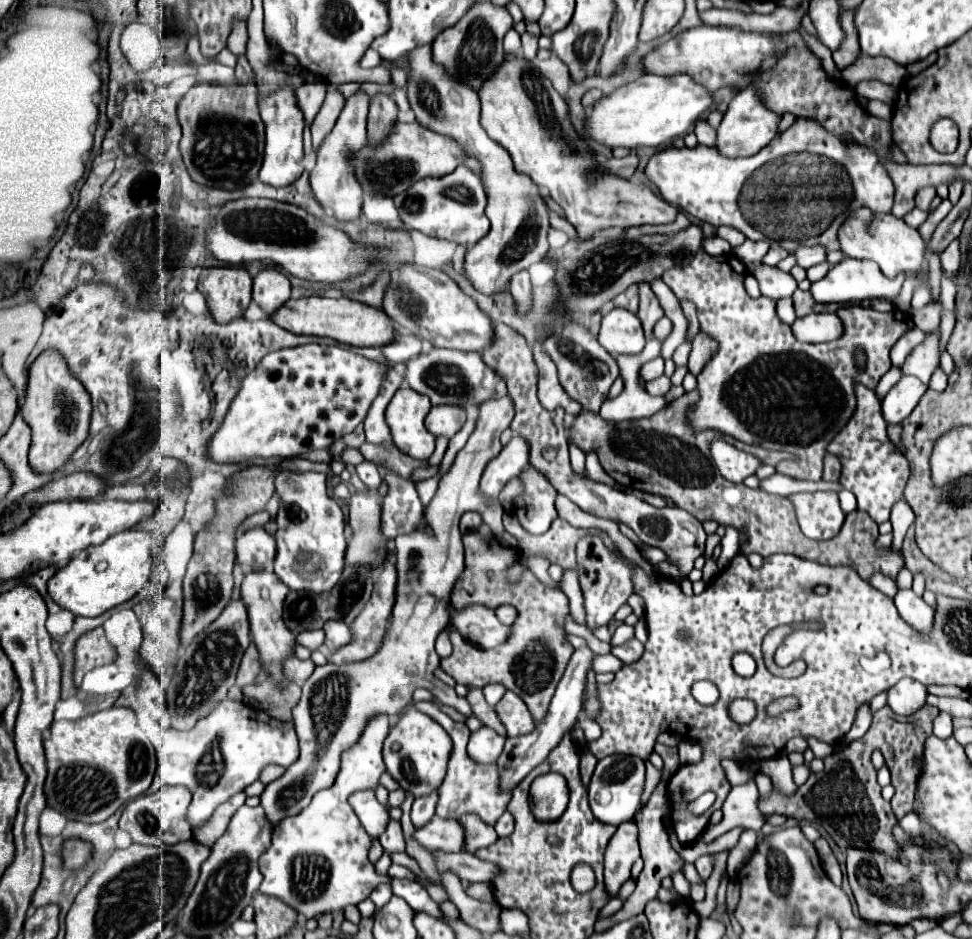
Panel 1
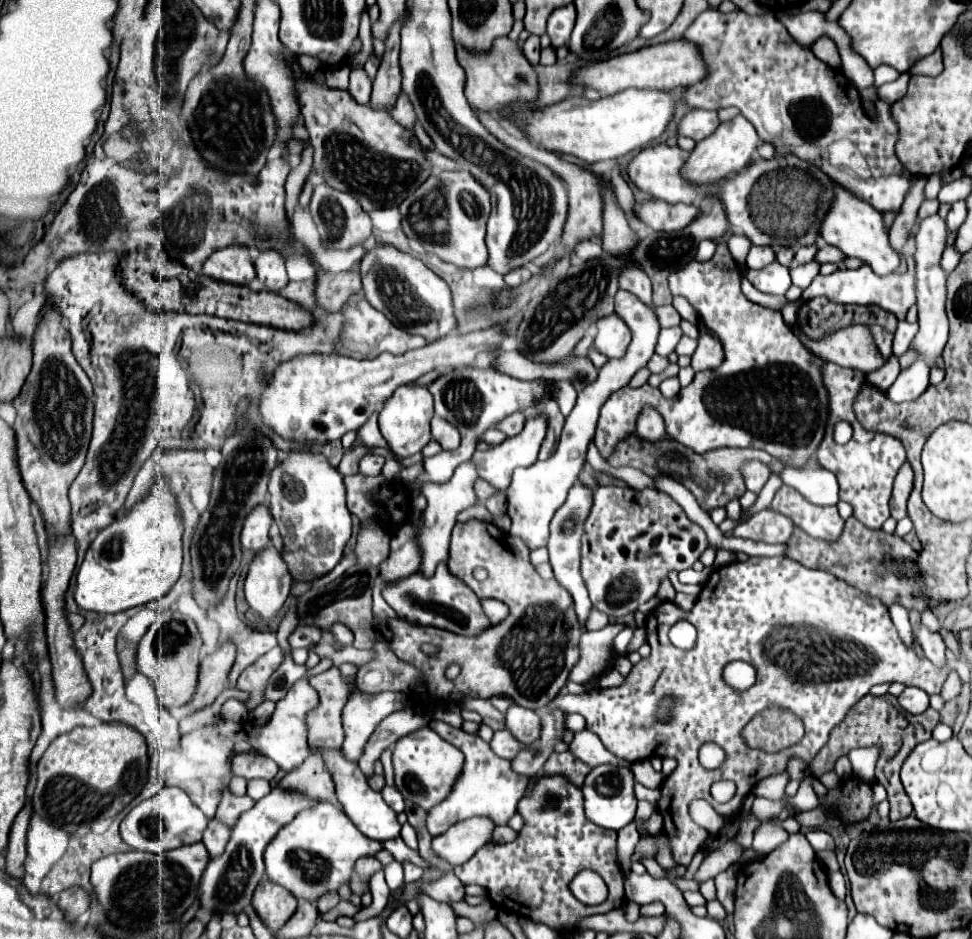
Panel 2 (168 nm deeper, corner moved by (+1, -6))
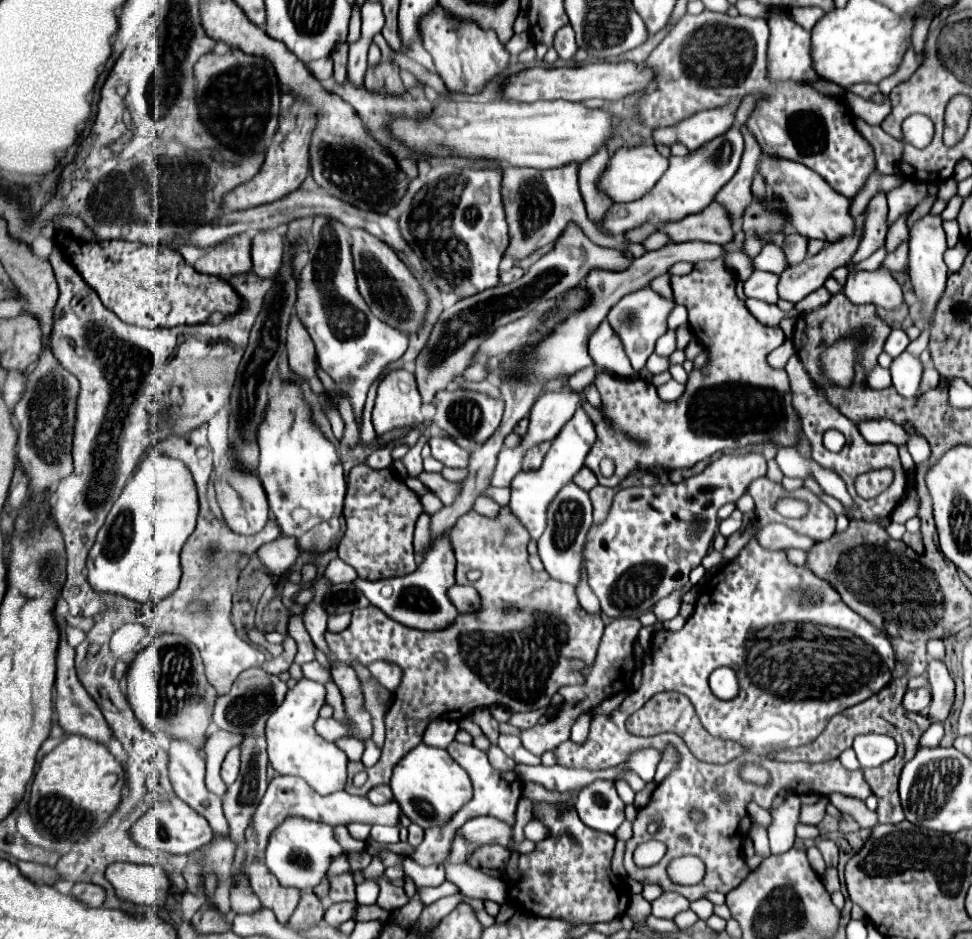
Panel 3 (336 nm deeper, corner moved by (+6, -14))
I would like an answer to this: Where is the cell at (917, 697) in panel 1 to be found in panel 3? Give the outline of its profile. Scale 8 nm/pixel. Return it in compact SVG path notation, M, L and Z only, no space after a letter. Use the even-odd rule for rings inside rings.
M918 688L918 690L908 690L904 694L902 706L908 712L924 712L924 708L930 704L930 692L928 688Z

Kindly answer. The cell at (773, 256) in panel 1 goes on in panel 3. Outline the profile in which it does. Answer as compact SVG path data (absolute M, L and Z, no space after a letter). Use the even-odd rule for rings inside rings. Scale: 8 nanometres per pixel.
M786 234L784 236L784 244L782 244L782 250L786 254L786 260L788 264L798 264L806 258L806 242L808 238L806 236L800 236L800 234Z

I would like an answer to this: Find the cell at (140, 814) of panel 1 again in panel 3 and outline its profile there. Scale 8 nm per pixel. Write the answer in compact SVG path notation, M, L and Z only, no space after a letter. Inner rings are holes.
M176 796L170 800L154 802L154 806L130 826L128 834L136 846L146 850L162 850L168 854L190 854L212 840L212 828L208 820L204 820L204 816L188 808L188 804Z

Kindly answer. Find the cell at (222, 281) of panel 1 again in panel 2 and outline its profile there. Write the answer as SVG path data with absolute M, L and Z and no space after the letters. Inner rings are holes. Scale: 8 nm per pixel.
M233 244L213 252L201 270L205 276L231 282L231 284L249 284L255 278L255 266L249 256L249 248Z

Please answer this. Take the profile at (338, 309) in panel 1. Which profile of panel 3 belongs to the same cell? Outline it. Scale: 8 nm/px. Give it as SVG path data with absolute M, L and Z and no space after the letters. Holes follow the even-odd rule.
M62 238L62 244L84 280L98 292L102 304L128 324L144 328L204 324L214 312L228 318L242 308L242 298L226 280L196 272L180 252L168 246L154 248L126 240L78 244L68 238Z

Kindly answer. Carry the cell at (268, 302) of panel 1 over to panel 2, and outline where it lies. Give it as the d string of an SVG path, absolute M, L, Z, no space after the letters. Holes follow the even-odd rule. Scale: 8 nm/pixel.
M275 250L259 252L255 260L257 278L267 286L269 292L277 292L287 284L287 272L285 272L285 258Z

